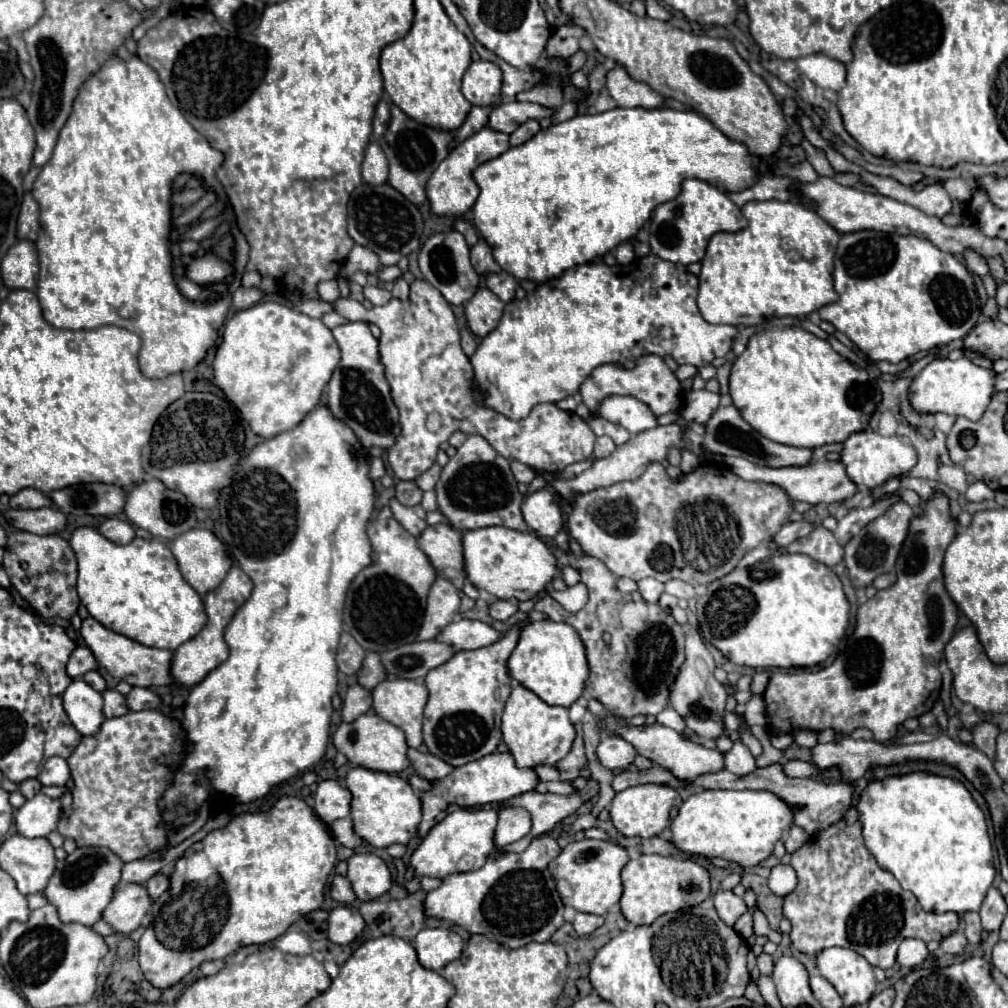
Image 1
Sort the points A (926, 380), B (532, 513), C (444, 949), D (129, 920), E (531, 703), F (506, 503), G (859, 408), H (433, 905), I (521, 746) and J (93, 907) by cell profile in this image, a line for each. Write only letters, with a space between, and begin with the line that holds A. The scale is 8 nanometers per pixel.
A
B
C
D
E I
F
G
H
J

